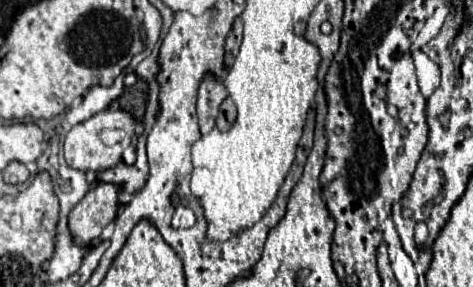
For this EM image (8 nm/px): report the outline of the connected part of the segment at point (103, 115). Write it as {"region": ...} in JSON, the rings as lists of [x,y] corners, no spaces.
{"region":[[[103,110],[89,120],[73,126],[65,136],[65,162],[81,172],[113,168],[123,154],[123,148],[131,144],[135,134],[135,120],[123,110]]]}

